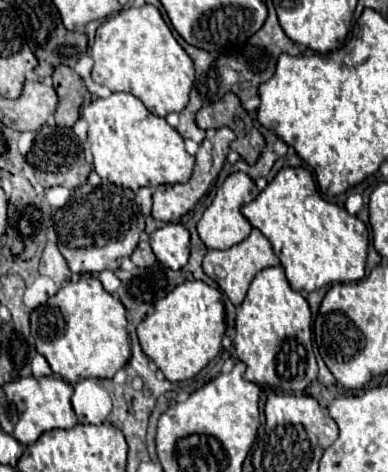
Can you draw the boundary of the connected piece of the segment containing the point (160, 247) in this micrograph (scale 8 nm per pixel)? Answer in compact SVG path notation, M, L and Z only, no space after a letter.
M166 224L150 234L150 246L162 266L180 270L190 256L190 234L182 224Z

